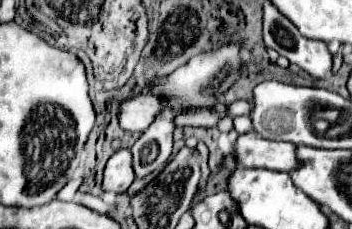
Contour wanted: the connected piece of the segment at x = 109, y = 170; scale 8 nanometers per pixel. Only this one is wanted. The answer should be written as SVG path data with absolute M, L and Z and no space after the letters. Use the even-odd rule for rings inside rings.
M129 150L115 152L105 166L103 190L123 194L123 192L127 192L127 188L131 186L133 180L135 180L135 172L133 172L133 164L131 164L131 152Z

